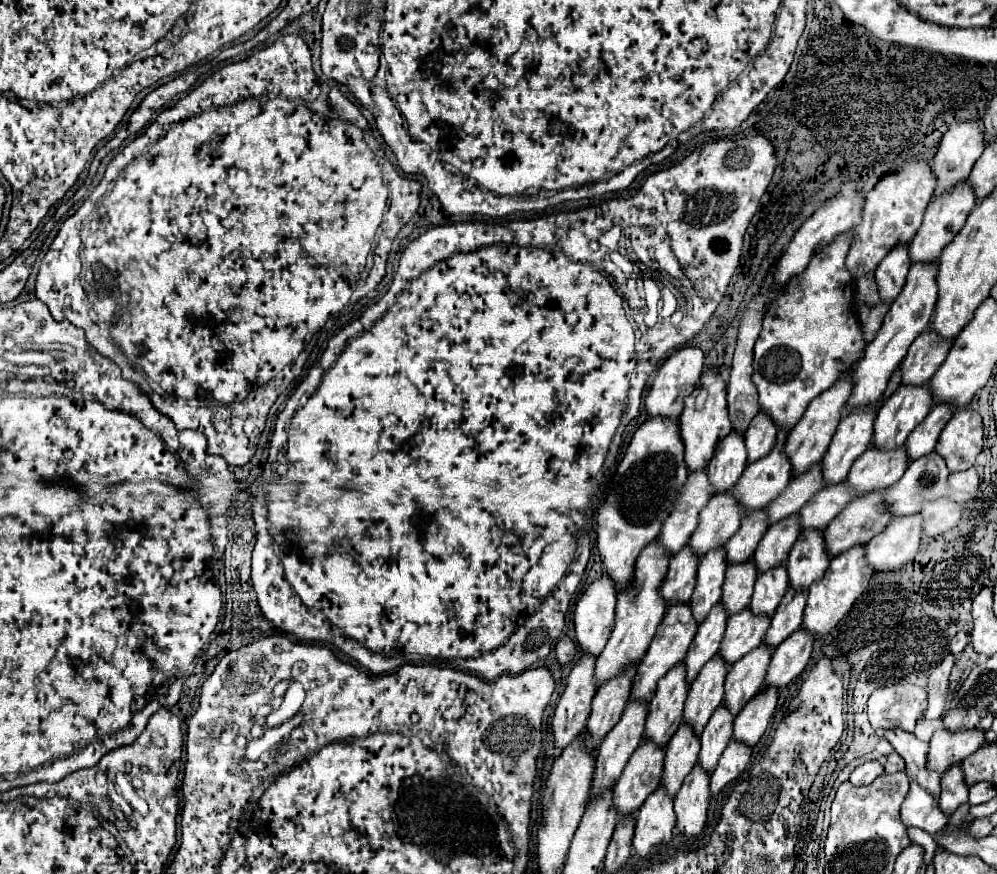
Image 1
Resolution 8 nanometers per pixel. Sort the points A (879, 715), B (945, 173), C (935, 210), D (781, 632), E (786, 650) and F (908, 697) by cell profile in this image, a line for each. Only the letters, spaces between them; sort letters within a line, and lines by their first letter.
A F
B
C
D
E

